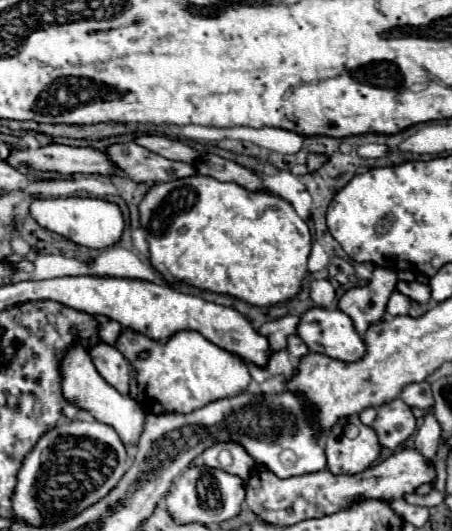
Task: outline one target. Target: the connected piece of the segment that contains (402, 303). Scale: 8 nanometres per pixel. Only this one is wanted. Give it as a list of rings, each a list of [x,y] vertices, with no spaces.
[[[395,291],[387,303],[387,311],[397,317],[397,315],[407,315],[407,317],[421,317],[425,313],[425,309],[421,305],[417,305],[415,301],[409,301],[409,297],[401,295],[399,291]]]

